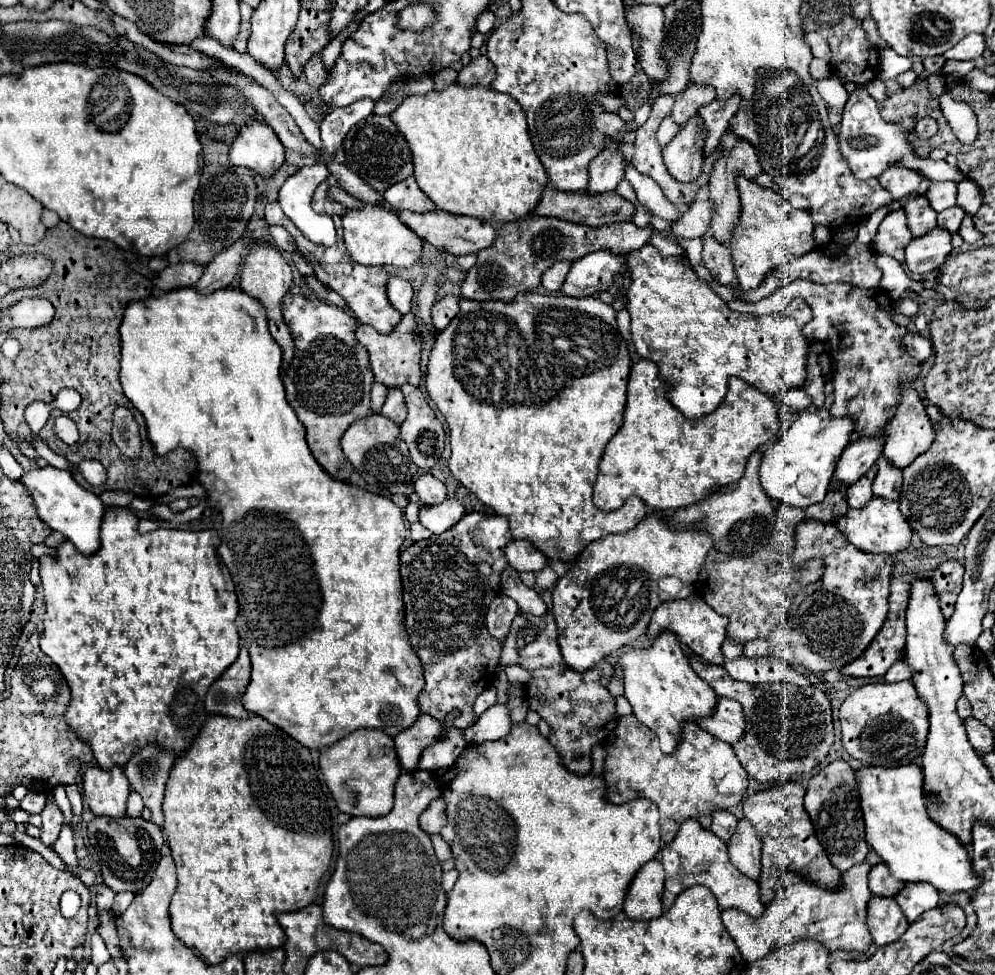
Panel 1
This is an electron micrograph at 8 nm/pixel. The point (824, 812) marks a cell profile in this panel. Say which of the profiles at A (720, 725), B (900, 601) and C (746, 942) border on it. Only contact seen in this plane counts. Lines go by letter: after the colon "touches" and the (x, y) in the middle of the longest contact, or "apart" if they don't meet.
A: apart
B: apart
C: touches (852, 866)

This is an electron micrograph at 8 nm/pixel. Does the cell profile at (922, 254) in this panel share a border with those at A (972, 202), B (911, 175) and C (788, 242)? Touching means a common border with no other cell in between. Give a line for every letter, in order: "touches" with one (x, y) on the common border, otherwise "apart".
A: apart
B: apart
C: apart

